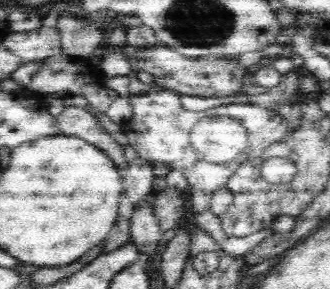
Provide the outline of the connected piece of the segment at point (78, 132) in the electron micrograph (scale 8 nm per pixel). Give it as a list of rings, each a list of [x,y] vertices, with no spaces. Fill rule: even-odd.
[[[66,106],[55,117],[59,127],[59,133],[66,136],[79,137],[95,145],[98,149],[104,149],[104,153],[122,170],[127,163],[122,156],[122,146],[112,139],[100,125],[96,115],[81,107]]]

